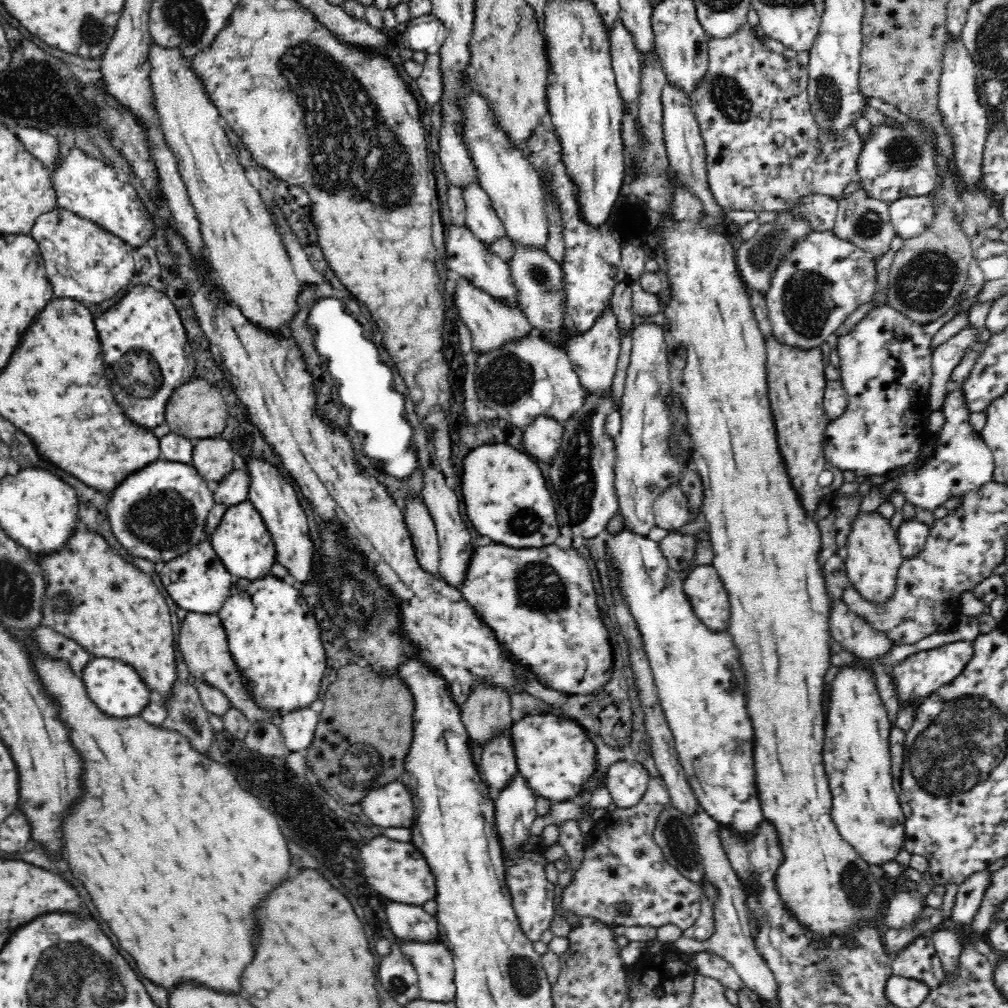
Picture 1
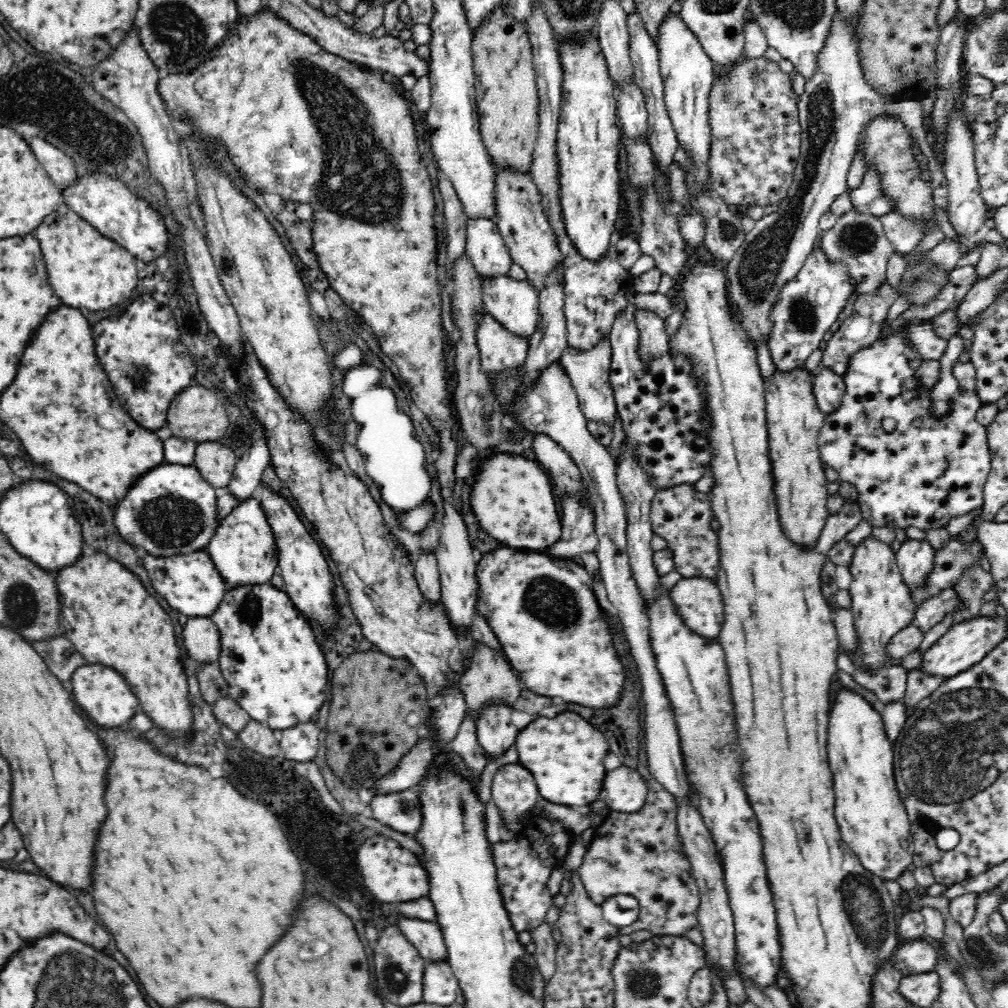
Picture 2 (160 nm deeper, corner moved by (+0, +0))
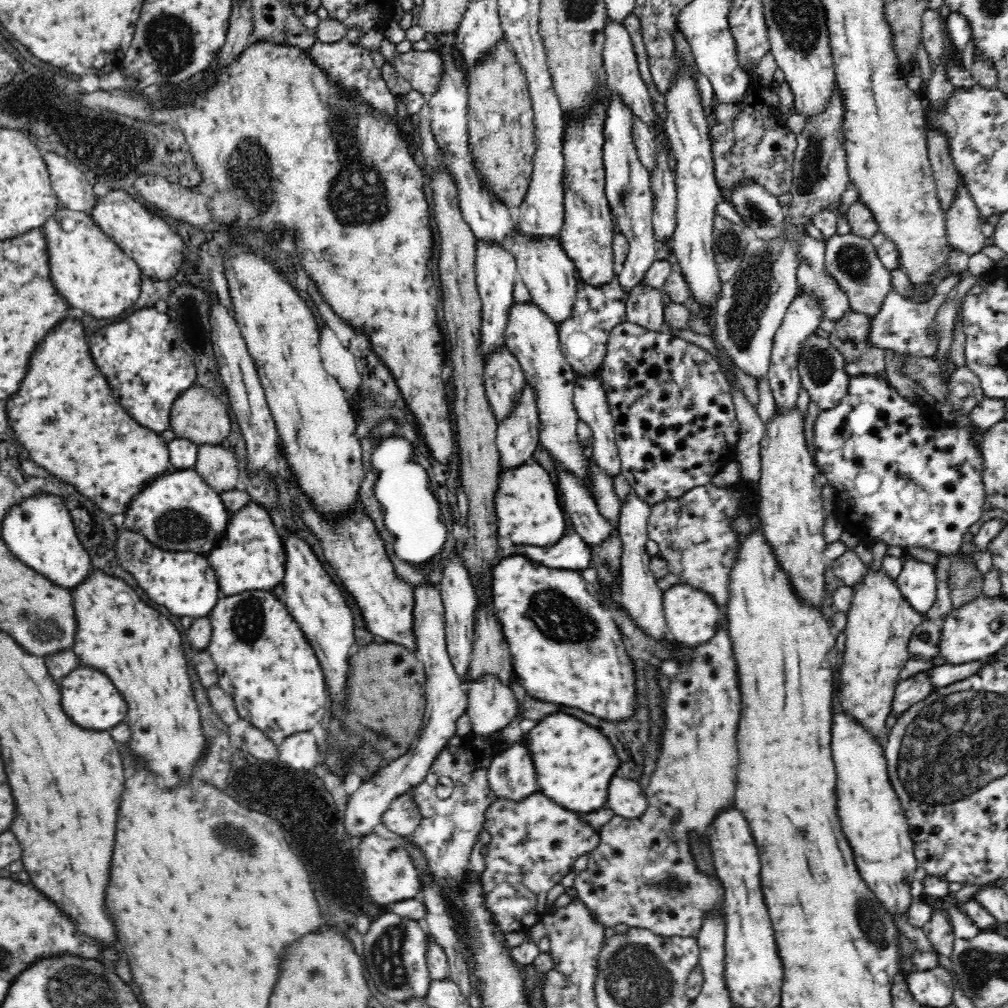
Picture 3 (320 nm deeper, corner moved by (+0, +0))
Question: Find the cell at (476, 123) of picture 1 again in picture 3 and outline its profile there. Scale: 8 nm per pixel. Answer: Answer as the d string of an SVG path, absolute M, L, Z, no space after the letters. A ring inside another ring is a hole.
M516 231L504 240L504 249L515 256L518 278L526 284L534 304L538 305L556 326L568 320L574 310L579 278L572 259L568 258L559 240L554 238L535 242Z

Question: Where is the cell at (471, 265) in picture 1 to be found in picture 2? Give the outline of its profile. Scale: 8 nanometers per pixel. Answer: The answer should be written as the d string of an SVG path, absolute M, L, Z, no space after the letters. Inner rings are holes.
M494 278L494 280L481 281L481 289L485 304L485 310L506 329L523 340L530 342L530 338L536 332L538 319L540 318L538 292L528 282L512 280L512 278Z

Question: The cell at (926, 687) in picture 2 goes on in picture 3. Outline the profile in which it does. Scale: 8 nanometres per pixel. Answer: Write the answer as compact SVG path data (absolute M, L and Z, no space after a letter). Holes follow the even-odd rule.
M1004 649L992 654L992 656L986 656L982 660L972 660L972 662L959 664L946 663L924 671L929 672L930 681L932 681L935 689L943 688L976 674L986 663L997 661L998 653L1004 653L1005 655L1006 651Z

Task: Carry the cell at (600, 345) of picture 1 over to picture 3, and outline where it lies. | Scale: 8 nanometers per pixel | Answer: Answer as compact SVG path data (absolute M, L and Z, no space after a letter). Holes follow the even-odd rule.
M599 375L593 377L580 377L575 380L573 405L577 410L580 421L584 421L592 429L592 442L590 446L590 458L606 473L614 478L621 472L621 458L615 441L614 419L610 414L610 406L606 399L606 391L602 389L602 381Z

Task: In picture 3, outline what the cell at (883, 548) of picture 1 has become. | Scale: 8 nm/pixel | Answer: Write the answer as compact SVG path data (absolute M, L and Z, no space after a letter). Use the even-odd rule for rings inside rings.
M882 569L878 572L869 570L863 581L853 589L853 595L843 630L846 640L840 666L842 712L854 718L884 746L888 738L886 721L892 713L892 702L900 680L898 675L913 656L908 652L908 645L913 630L924 622L924 617L912 609L895 581Z

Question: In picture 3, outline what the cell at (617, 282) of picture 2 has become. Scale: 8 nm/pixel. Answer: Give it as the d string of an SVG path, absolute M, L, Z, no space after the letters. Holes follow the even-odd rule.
M617 278L602 287L589 286L579 279L572 316L557 327L562 353L570 363L576 379L598 375L607 352L611 330L627 321L625 314L627 300L628 292L620 287Z

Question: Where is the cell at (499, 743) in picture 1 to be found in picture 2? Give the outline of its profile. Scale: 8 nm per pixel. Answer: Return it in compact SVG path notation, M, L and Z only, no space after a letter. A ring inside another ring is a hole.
M492 701L474 719L476 725L476 736L482 749L488 758L494 759L504 754L510 746L514 746L514 740L518 736L518 728L512 721L511 713L513 705L506 705L502 701Z

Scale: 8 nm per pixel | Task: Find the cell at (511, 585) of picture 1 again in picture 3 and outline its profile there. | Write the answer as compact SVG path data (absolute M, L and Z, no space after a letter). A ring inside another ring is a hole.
M507 555L506 558L500 559L497 565L491 570L493 579L491 580L492 605L495 610L495 616L500 621L502 632L508 643L511 652L513 672L518 676L518 682L527 691L527 695L542 702L554 702L554 704L564 704L572 706L578 710L584 710L588 714L594 714L602 720L610 722L626 722L631 719L637 712L637 688L636 688L636 671L634 670L634 661L626 653L626 639L620 630L618 623L612 618L612 608L602 604L599 587L597 584L591 584L584 579L582 573L577 570L553 569L552 567L540 565L520 555Z

